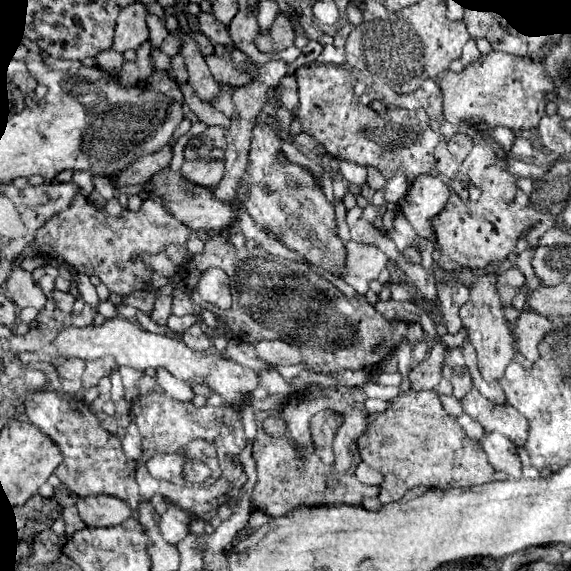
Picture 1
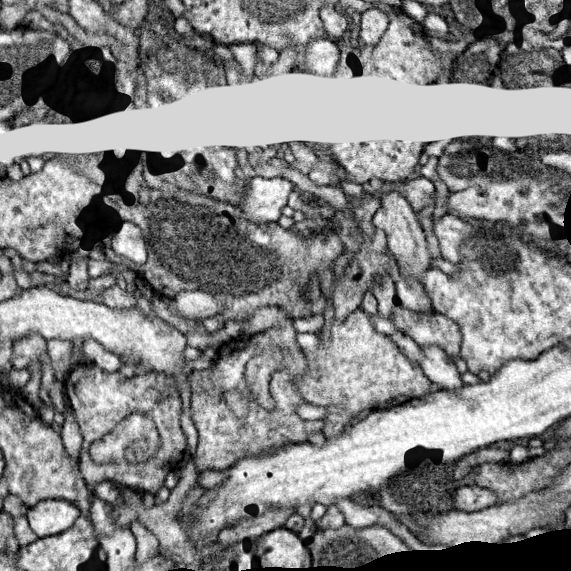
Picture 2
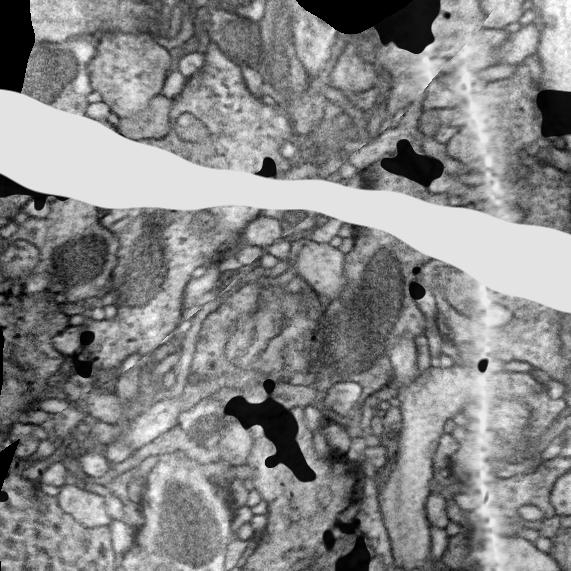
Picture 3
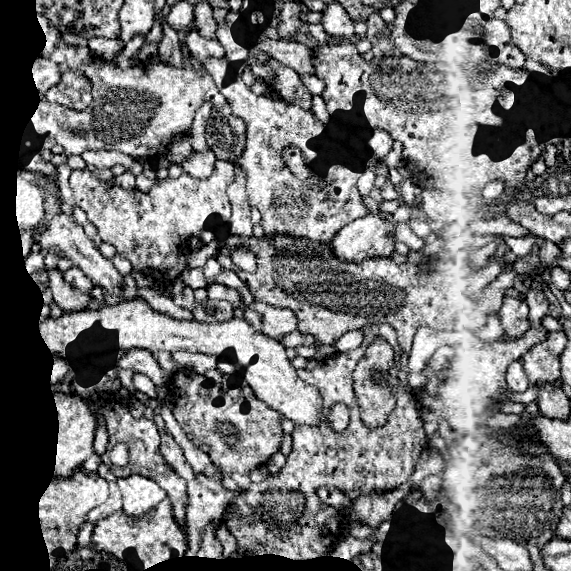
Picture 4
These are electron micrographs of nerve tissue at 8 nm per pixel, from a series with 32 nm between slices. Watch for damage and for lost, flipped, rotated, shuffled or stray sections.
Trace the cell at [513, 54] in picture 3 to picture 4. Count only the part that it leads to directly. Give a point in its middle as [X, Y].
[553, 402]

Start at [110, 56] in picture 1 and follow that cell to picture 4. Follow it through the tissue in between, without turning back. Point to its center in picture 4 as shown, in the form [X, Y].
[106, 49]

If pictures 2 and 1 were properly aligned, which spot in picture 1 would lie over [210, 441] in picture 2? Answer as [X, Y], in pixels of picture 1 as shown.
[268, 484]

